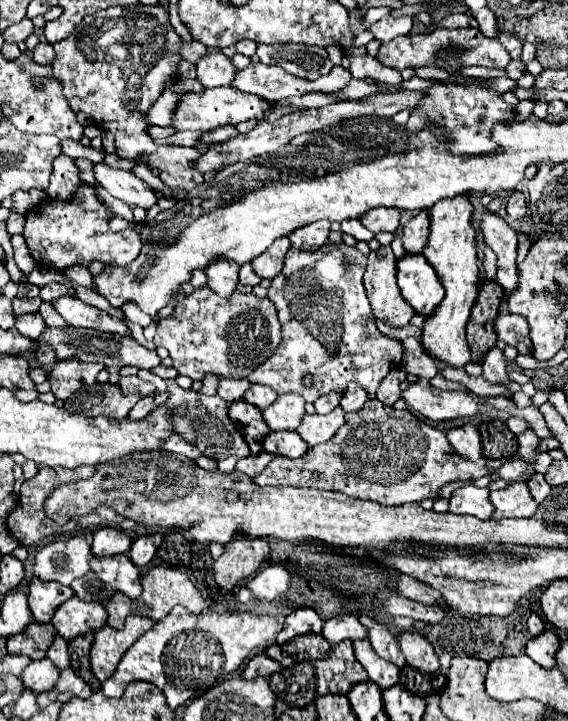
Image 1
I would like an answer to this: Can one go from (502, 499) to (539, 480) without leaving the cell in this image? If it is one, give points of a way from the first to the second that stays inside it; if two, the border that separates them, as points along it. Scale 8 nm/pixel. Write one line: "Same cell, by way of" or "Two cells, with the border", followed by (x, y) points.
Two cells, with the border (525, 479), (527, 486), (529, 487), (531, 496), (533, 497), (533, 500), (535, 500), (535, 502), (538, 503)

